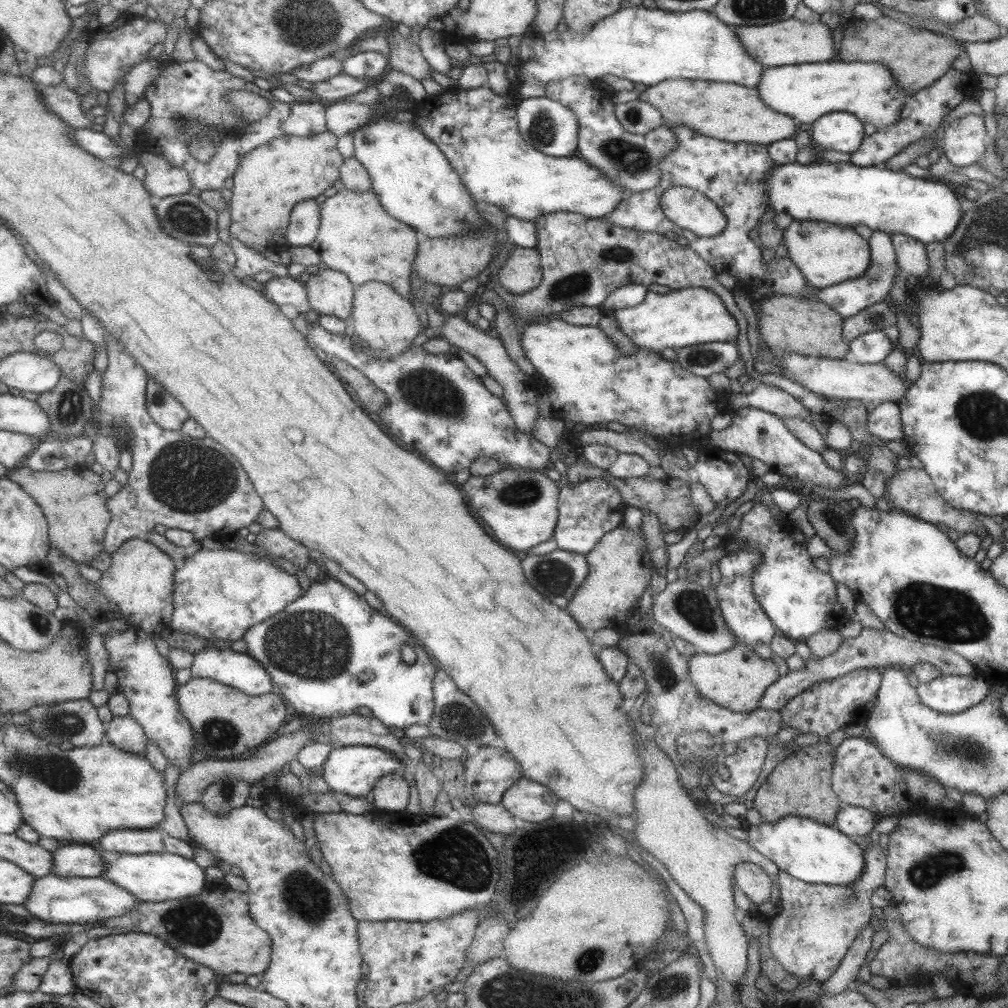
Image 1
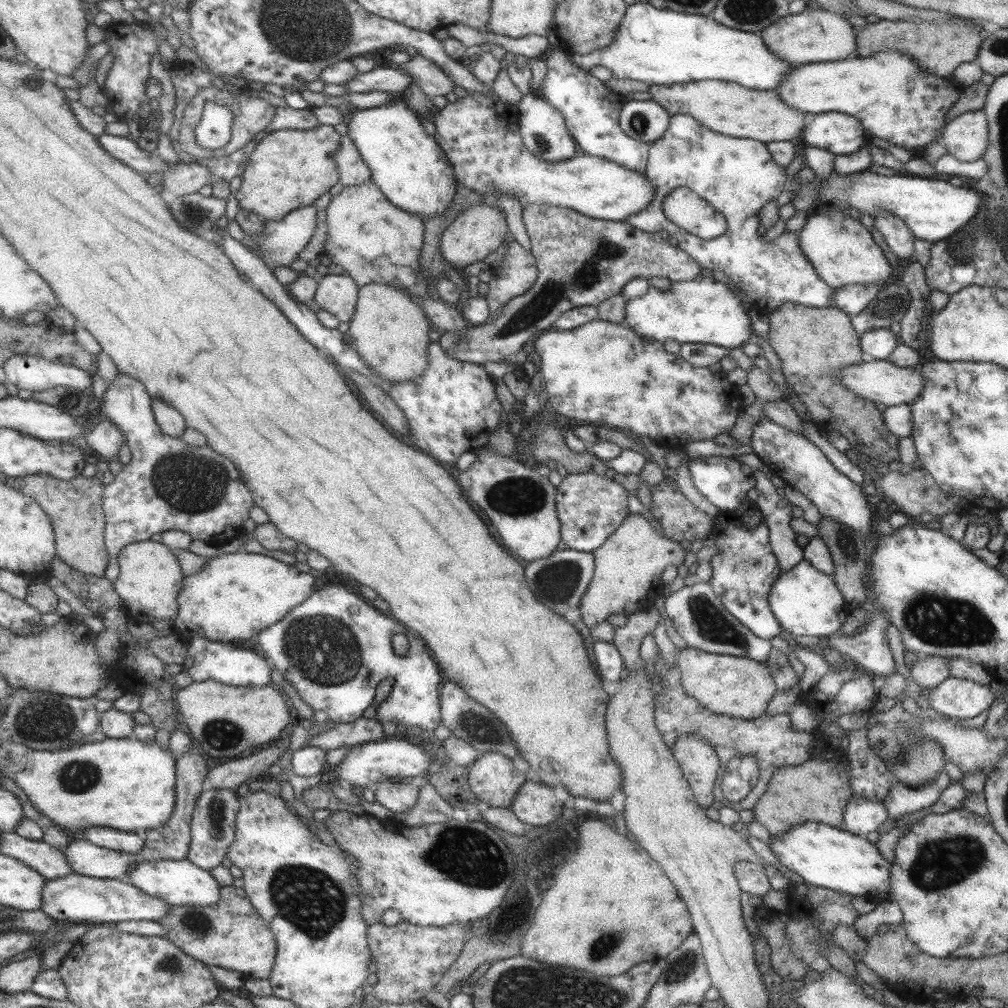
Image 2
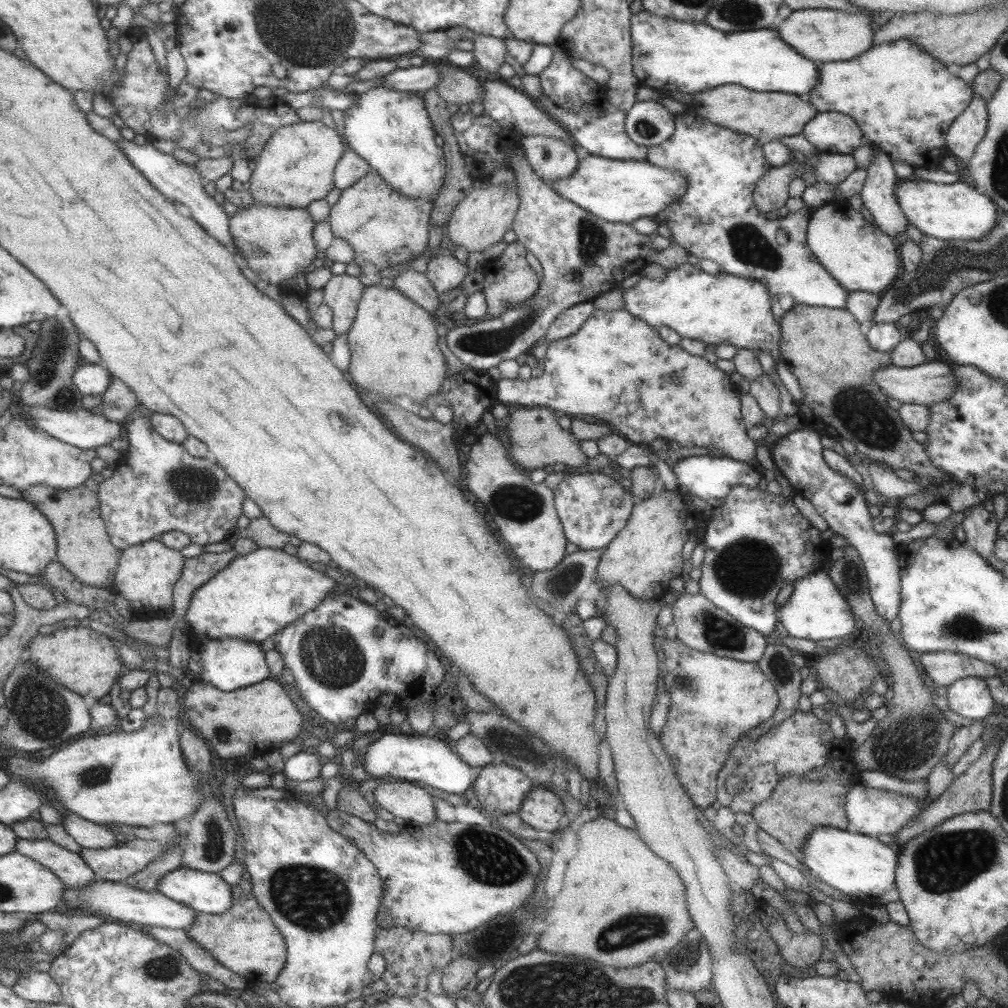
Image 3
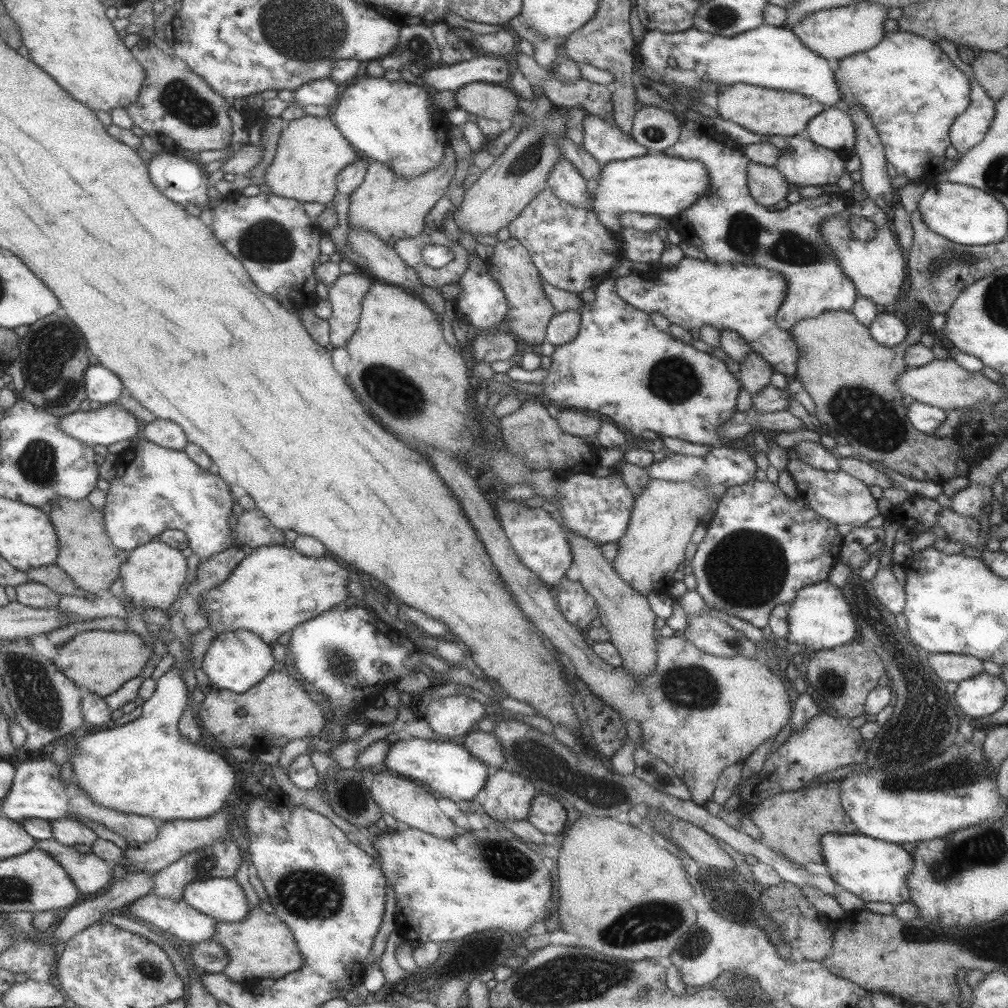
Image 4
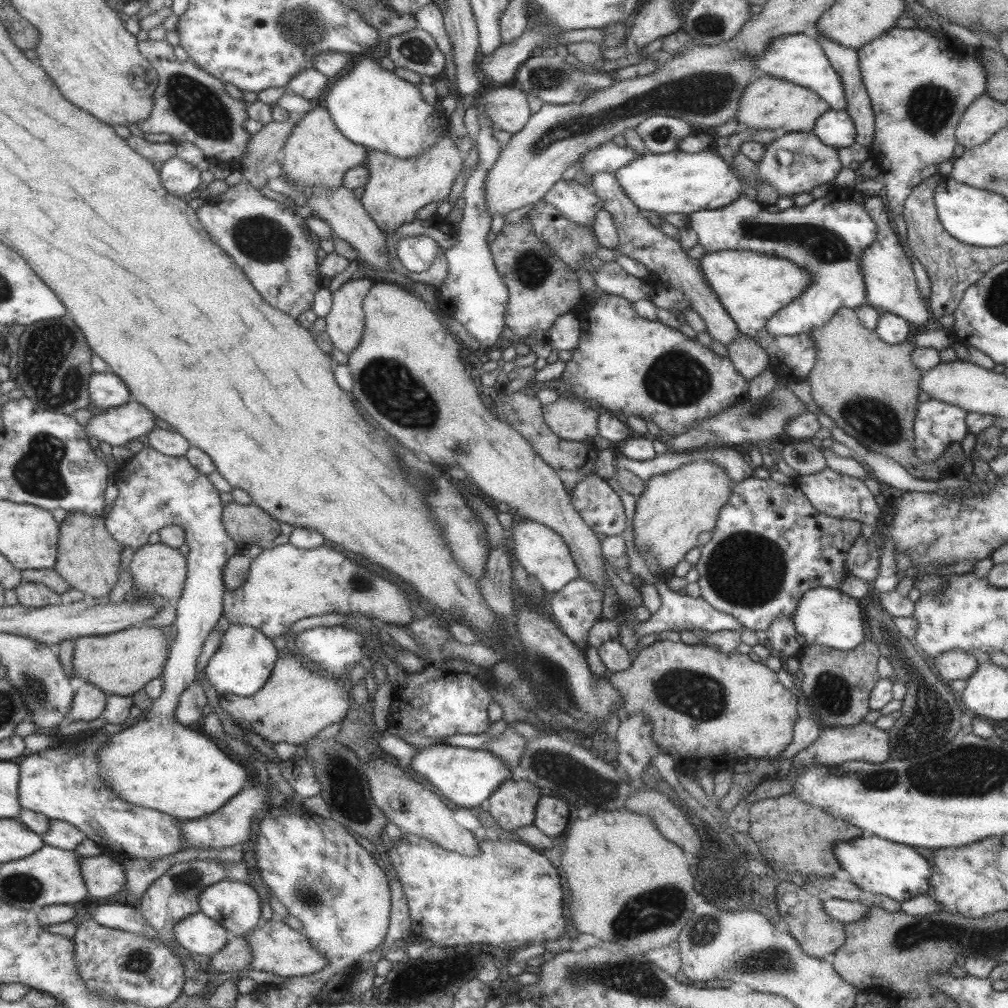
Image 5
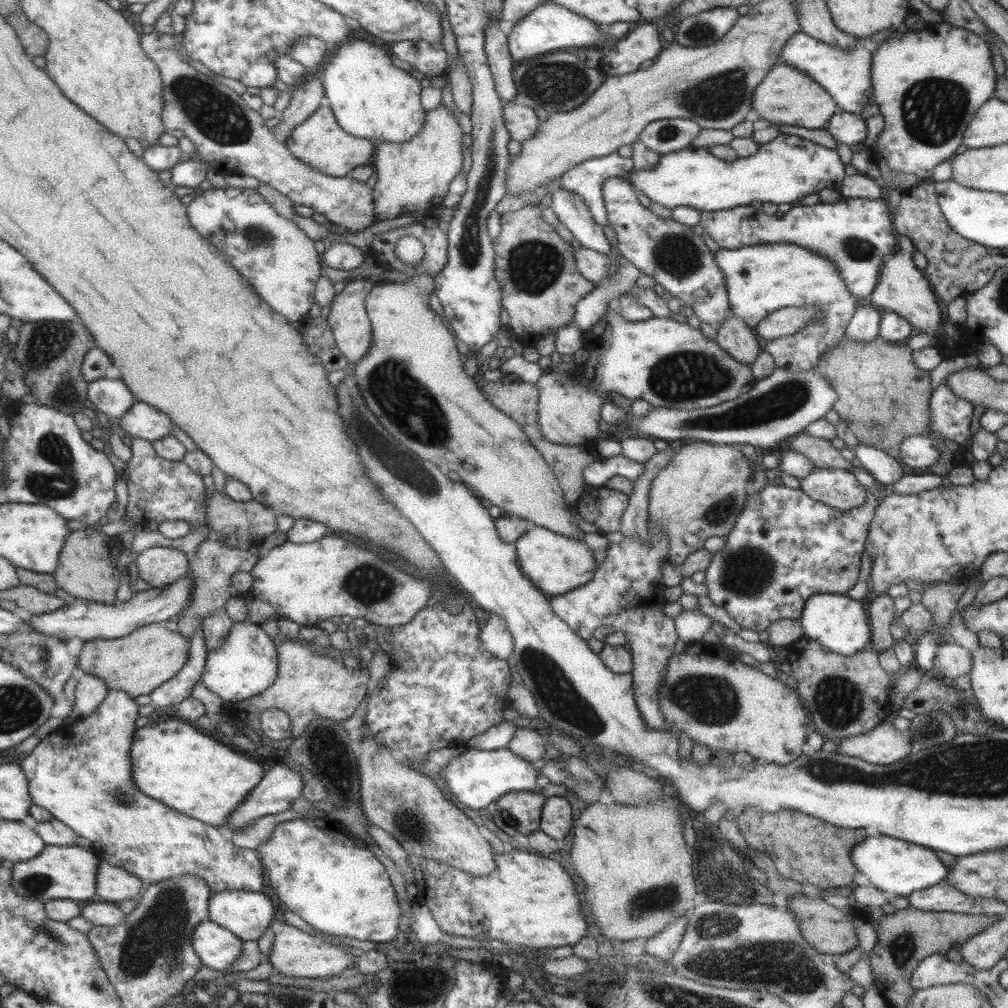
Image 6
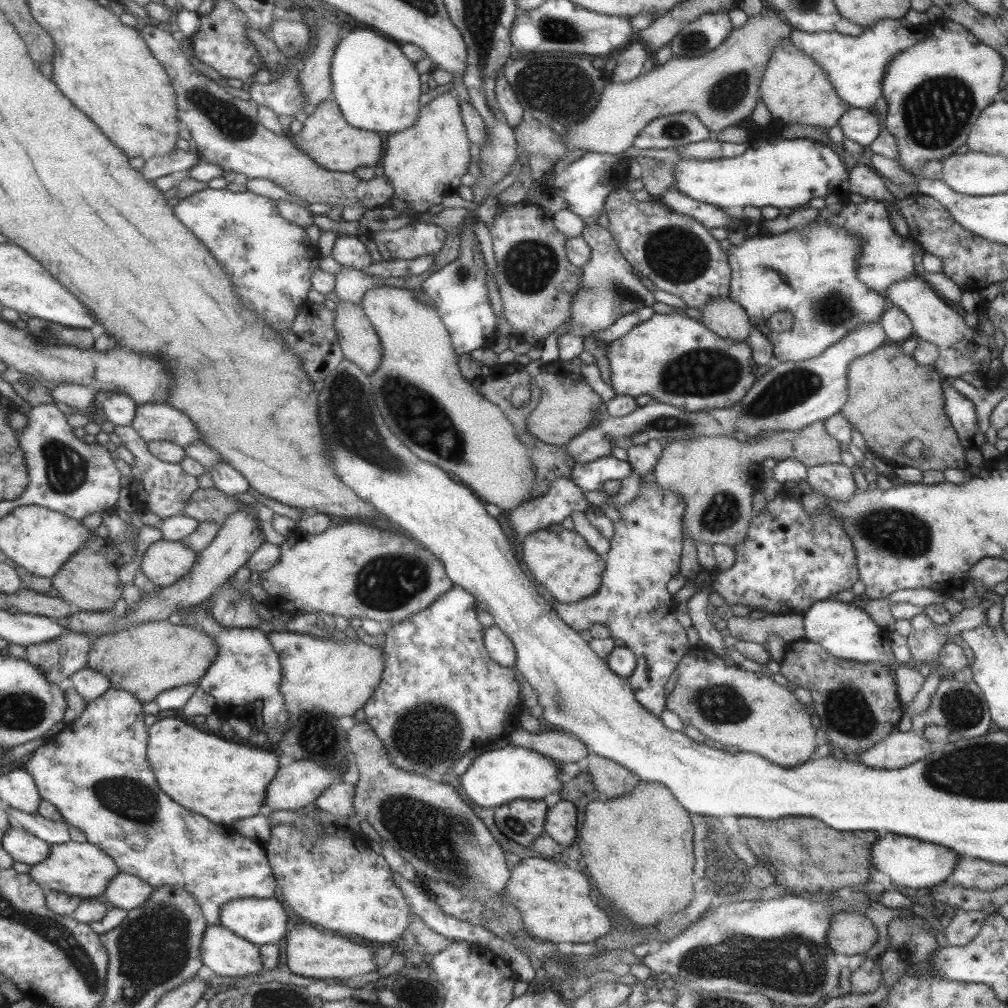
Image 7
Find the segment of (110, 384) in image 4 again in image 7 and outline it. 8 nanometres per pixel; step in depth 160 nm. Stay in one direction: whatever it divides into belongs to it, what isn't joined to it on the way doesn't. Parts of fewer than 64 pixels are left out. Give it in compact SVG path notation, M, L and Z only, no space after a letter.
M99 391L96 394L106 420L115 425L127 426L133 422L137 414L138 402L131 396L117 391Z

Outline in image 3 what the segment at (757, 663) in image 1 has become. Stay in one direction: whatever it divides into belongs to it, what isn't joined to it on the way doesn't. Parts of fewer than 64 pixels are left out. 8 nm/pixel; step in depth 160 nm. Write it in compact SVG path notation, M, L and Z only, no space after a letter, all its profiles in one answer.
M665 637L661 648L665 657L662 687L670 694L670 706L665 717L665 725L657 734L657 738L670 758L685 794L689 796L694 806L704 809L715 802L716 776L725 762L731 745L739 737L747 734L751 728L757 728L761 722L772 718L778 703L777 692L756 663L741 662L693 650L677 638Z

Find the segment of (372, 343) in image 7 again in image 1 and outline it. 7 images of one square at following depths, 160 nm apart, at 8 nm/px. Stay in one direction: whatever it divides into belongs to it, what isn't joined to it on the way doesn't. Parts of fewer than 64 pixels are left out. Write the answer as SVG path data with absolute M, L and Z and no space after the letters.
M319 269L310 275L304 286L311 310L318 315L335 316L343 322L349 319L355 286L342 272Z

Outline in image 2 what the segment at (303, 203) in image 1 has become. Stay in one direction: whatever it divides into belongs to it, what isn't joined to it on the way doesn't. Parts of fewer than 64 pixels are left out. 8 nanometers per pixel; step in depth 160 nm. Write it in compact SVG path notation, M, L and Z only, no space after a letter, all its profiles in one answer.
M312 205L300 207L289 212L279 221L263 221L263 233L253 233L247 236L255 244L255 248L261 252L261 260L271 270L276 266L288 266L289 262L297 259L299 252L305 248L313 237L316 220L316 210Z

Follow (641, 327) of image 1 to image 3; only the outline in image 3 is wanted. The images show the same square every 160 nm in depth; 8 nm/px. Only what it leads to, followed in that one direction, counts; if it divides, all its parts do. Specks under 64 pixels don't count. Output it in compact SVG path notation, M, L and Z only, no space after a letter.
M682 264L673 270L667 270L664 278L653 280L640 277L637 284L625 288L623 293L623 309L629 315L647 323L653 329L662 327L675 331L680 338L700 340L705 344L732 344L736 348L745 348L755 352L757 349L767 351L777 361L780 352L777 343L780 339L779 320L771 315L769 295L764 284L752 278L741 278L720 271L715 275L704 272L698 264Z

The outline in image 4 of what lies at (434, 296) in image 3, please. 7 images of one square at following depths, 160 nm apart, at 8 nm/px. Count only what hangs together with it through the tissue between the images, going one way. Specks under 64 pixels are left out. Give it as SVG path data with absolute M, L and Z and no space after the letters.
M348 226L347 242L353 252L366 260L372 273L387 285L395 285L411 293L424 285L415 269L407 266L392 247L377 239L372 232Z

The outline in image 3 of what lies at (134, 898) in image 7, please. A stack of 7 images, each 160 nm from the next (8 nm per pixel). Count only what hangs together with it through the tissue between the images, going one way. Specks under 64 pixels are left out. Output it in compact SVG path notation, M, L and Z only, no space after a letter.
M20 838L16 851L50 868L67 886L82 887L97 880L95 871L78 852L71 852L51 839Z

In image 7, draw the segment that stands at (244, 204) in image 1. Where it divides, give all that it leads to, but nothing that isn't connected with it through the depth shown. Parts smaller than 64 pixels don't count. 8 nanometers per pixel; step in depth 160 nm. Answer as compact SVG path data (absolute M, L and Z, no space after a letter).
M328 98L310 109L309 114L302 120L300 132L291 136L294 144L304 155L313 162L329 171L353 173L357 167L372 167L381 156L383 140L377 132L359 130L345 122L338 104Z

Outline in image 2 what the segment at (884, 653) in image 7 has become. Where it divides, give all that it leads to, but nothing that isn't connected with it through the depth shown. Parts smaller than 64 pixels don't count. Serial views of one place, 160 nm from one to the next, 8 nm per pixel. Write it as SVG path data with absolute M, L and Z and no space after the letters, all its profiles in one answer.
M801 559L797 564L789 568L788 571L779 572L778 577L773 581L772 587L769 588L766 599L773 616L777 619L782 630L786 630L793 637L831 636L837 632L837 629L840 628L845 618L847 618L847 610L841 609L845 606L846 600L834 583L832 575L819 572L805 559Z

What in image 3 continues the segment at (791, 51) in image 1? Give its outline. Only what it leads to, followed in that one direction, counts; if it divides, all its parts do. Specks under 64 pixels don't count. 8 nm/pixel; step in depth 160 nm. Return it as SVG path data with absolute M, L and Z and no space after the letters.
M804 8L790 12L775 27L778 37L797 54L817 64L855 58L872 47L873 31L869 28L870 14L849 14L840 10Z

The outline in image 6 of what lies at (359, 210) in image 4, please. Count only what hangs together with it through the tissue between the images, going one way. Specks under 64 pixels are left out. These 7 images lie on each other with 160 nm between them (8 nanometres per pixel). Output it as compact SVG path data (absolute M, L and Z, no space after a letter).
M439 105L433 110L427 110L423 126L411 140L403 143L382 142L374 150L371 167L377 174L377 182L373 190L373 215L377 221L393 219L397 216L417 210L431 214L441 207L441 202L449 190L449 184L461 171L461 136L463 132L457 119L450 110Z

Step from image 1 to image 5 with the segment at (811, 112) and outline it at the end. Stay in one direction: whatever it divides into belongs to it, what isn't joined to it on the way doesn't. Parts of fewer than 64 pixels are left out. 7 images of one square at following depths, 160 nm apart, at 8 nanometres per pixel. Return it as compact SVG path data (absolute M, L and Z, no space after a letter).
M895 26L889 28L881 36L878 36L875 40L864 44L857 50L857 58L859 72L864 84L866 93L870 98L870 103L874 112L874 137L869 148L870 158L875 162L879 173L883 175L884 187L885 187L885 198L887 199L887 208L889 213L893 215L901 215L903 213L903 206L907 195L911 193L911 190L919 185L923 180L934 176L938 173L938 166L944 160L953 158L953 148L955 148L956 140L954 137L954 130L961 118L965 109L977 98L977 96L983 94L985 90L985 75L982 71L982 64L979 64L980 59L980 46L965 45L957 40L955 37L948 36L945 38L933 36L924 30L919 28L897 28Z

